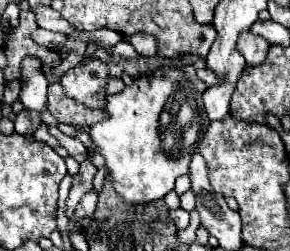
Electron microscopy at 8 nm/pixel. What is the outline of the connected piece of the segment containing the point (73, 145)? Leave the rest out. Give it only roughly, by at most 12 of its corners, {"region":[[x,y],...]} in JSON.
{"region":[[50,127],[52,137],[78,163],[88,157],[82,141],[64,135],[57,127]]}

